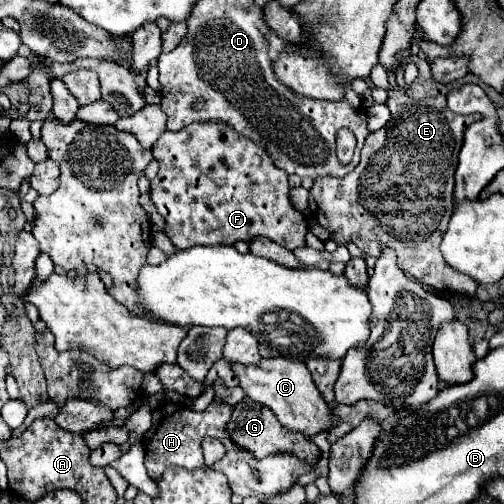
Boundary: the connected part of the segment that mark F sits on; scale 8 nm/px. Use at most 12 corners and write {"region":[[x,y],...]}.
{"region":[[223,122],[163,132],[151,200],[179,248],[305,246],[287,174]]}

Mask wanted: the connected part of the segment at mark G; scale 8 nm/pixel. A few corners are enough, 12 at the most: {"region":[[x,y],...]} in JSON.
{"region":[[243,398],[229,436],[257,458],[291,452],[315,464],[319,448]]}

